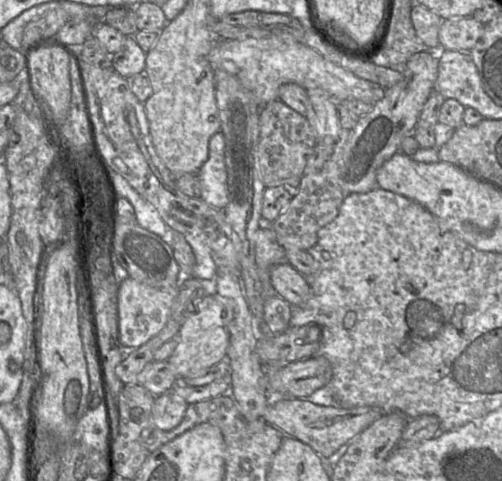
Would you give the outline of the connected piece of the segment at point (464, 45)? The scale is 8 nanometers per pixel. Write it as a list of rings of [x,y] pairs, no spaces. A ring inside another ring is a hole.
[[[472,16],[443,20],[438,39],[441,50],[470,52],[484,31],[484,25]]]

